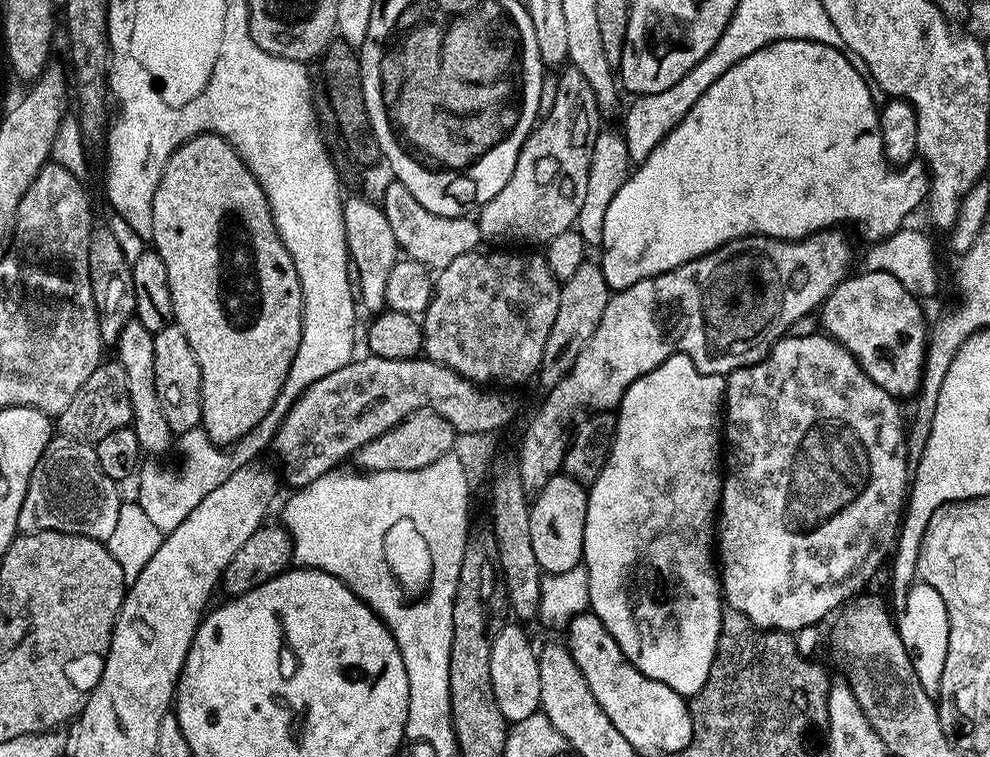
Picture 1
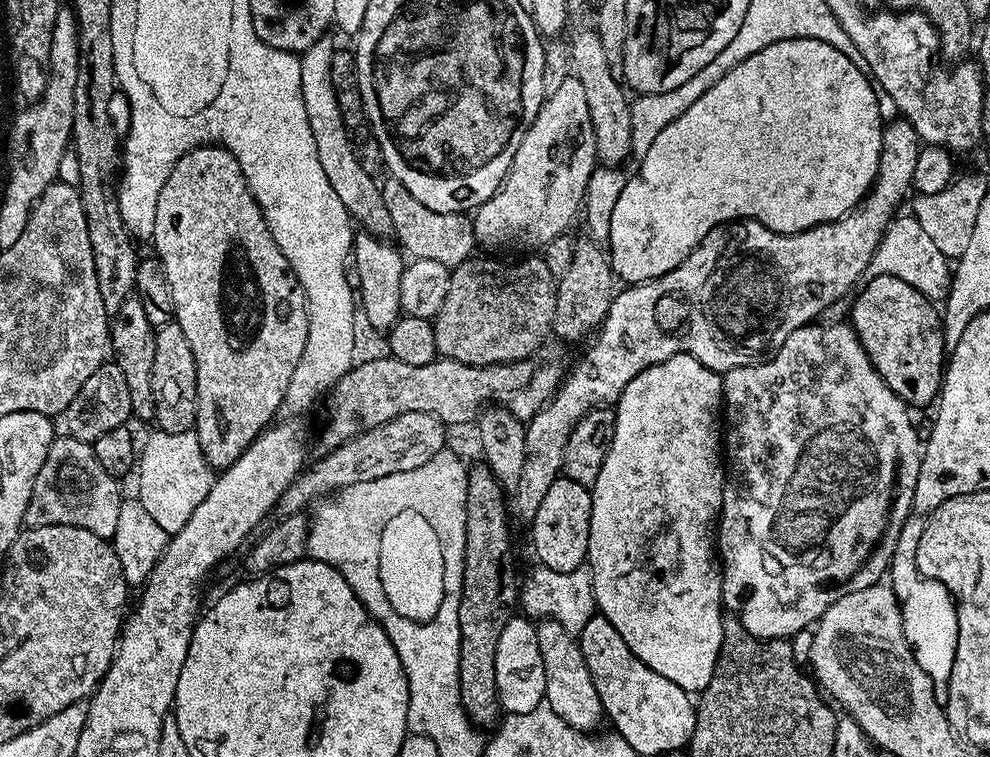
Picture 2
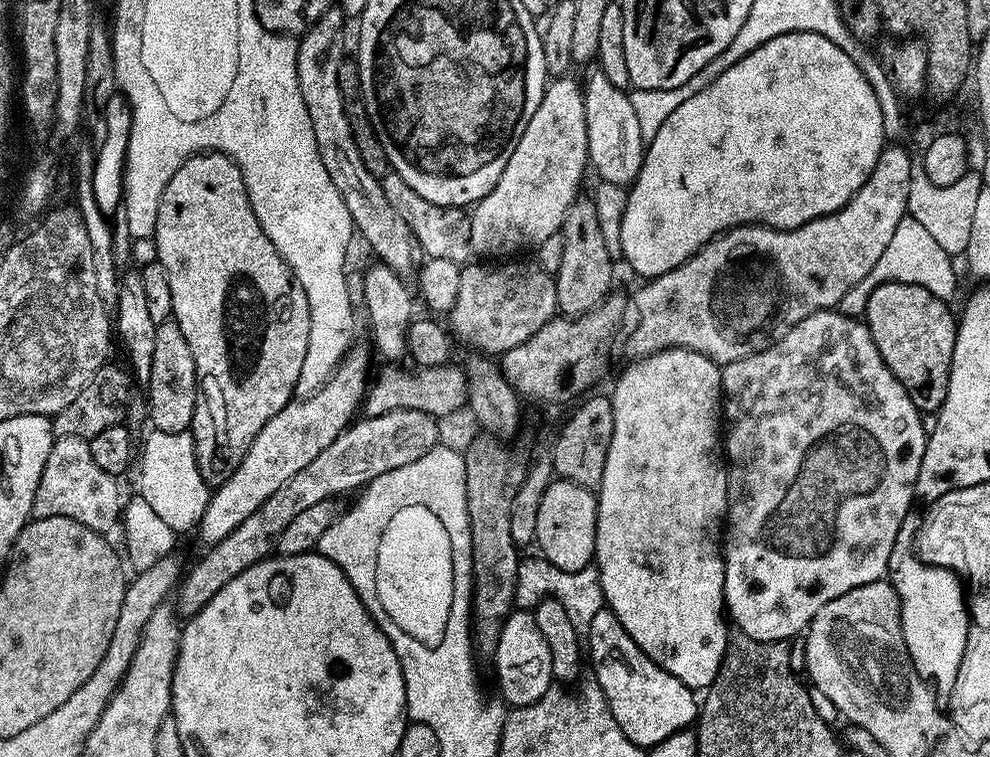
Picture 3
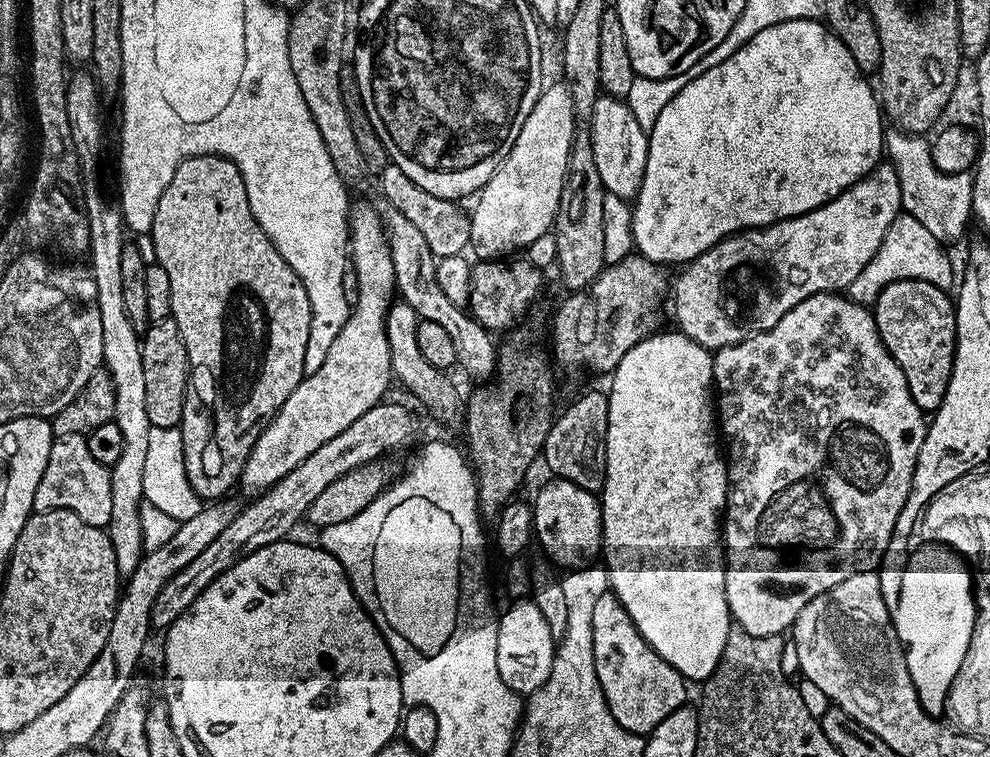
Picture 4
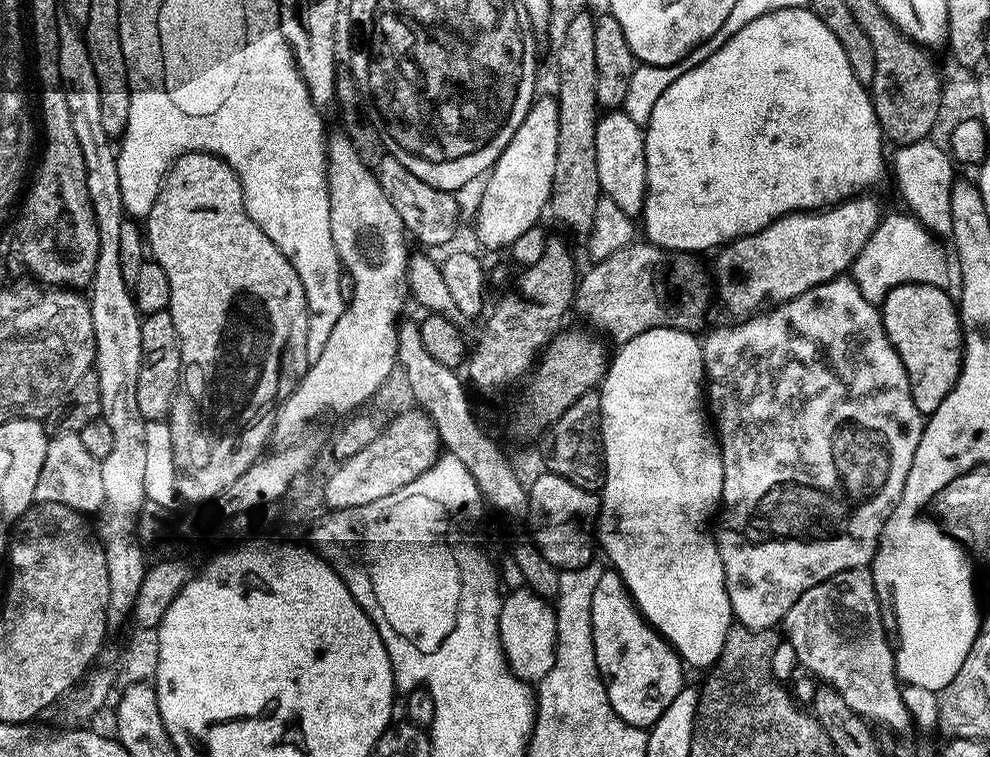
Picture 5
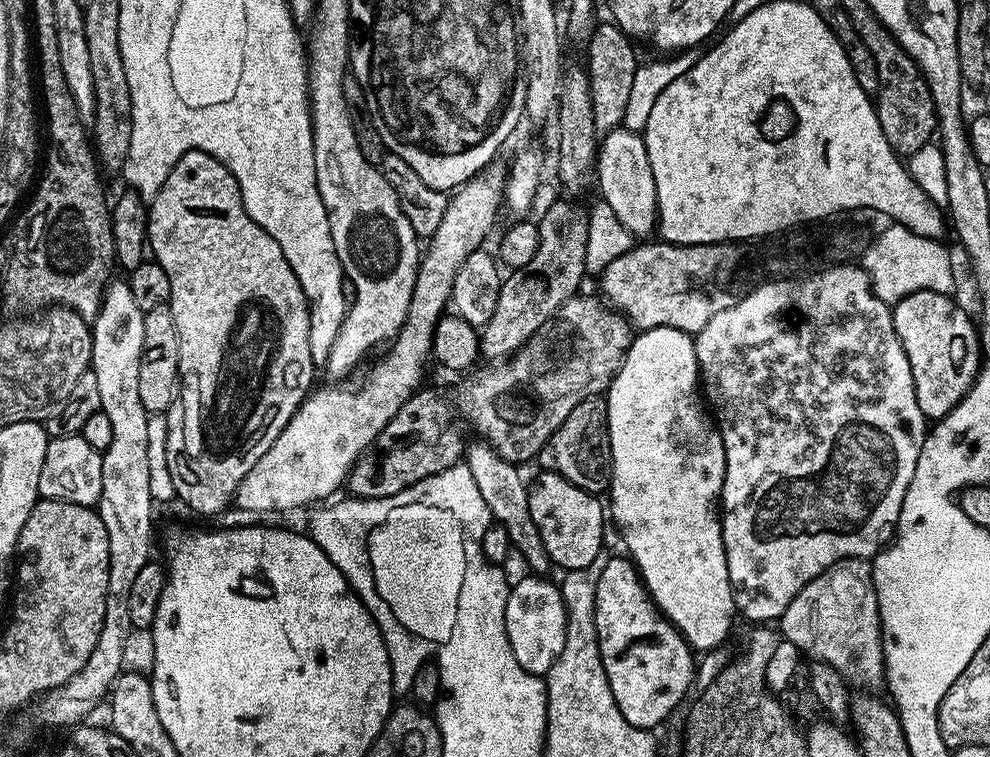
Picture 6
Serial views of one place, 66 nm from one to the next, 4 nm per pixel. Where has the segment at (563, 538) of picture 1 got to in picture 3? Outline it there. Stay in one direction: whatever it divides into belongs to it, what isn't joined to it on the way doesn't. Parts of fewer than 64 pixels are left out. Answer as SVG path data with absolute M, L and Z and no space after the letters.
M559 478L553 479L546 494L542 494L542 502L538 506L535 547L540 548L539 555L549 560L554 568L566 572L582 572L593 563L598 522L596 502L593 489Z

